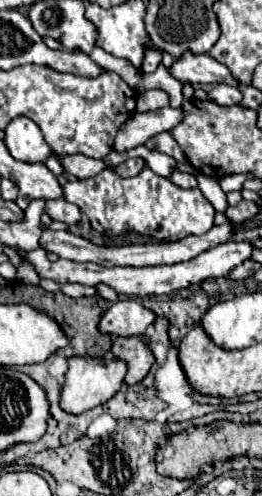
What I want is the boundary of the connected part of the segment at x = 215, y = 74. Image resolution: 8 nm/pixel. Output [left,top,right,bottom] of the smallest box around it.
[169,52,239,86]

